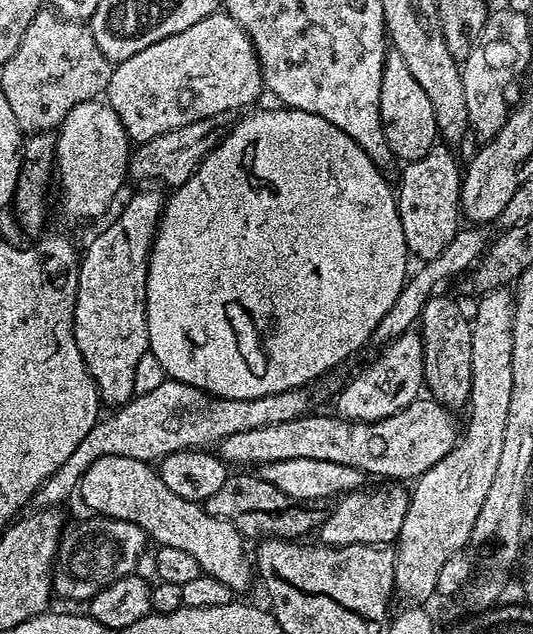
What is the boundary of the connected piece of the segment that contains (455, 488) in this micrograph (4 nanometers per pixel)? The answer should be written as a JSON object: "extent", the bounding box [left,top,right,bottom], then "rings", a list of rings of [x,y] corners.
{"extent":[394,290,514,605],"rings":[[[509,290],[489,291],[477,300],[478,308],[472,313],[472,369],[471,391],[468,402],[470,420],[464,423],[464,434],[454,444],[451,451],[432,469],[413,480],[409,488],[410,500],[408,513],[404,513],[404,525],[400,525],[400,533],[394,551],[394,589],[397,598],[407,599],[410,605],[425,604],[425,599],[435,598],[440,581],[440,569],[444,569],[444,561],[448,557],[459,554],[462,546],[470,543],[472,525],[476,525],[476,517],[484,505],[484,497],[492,480],[496,477],[496,465],[500,465],[500,452],[504,450],[504,433],[508,421],[508,405],[512,397],[512,321],[514,320],[514,296]]]}

